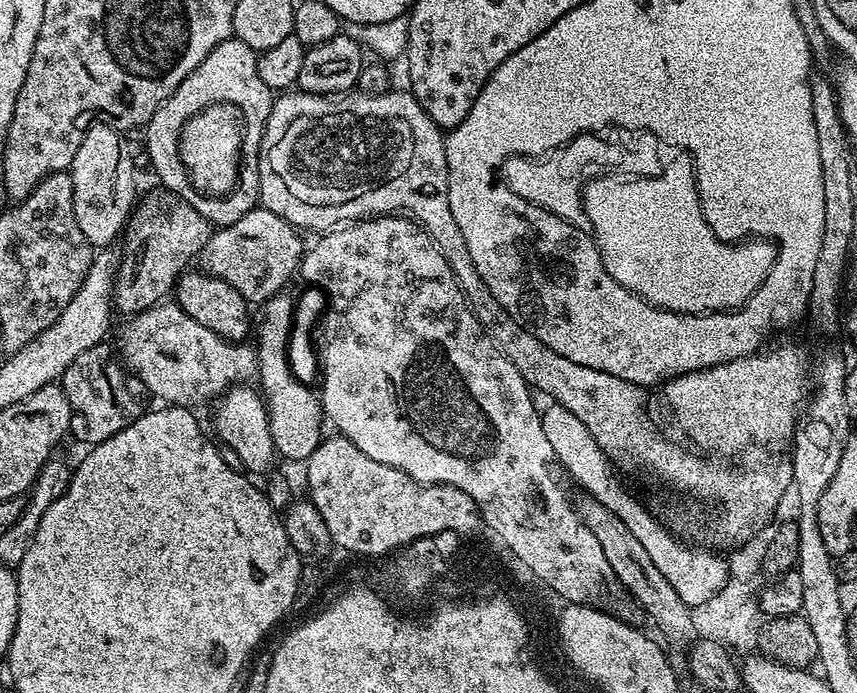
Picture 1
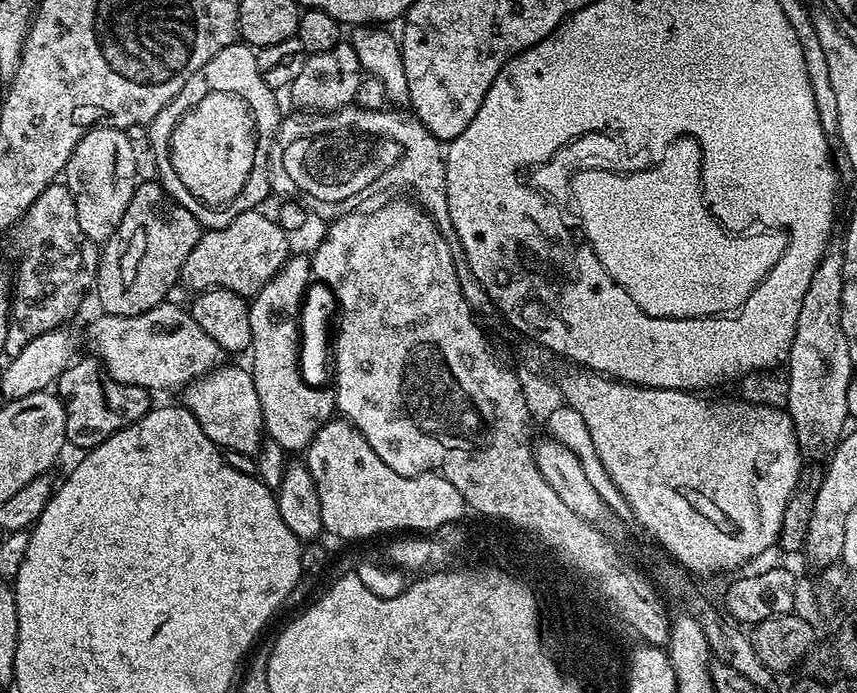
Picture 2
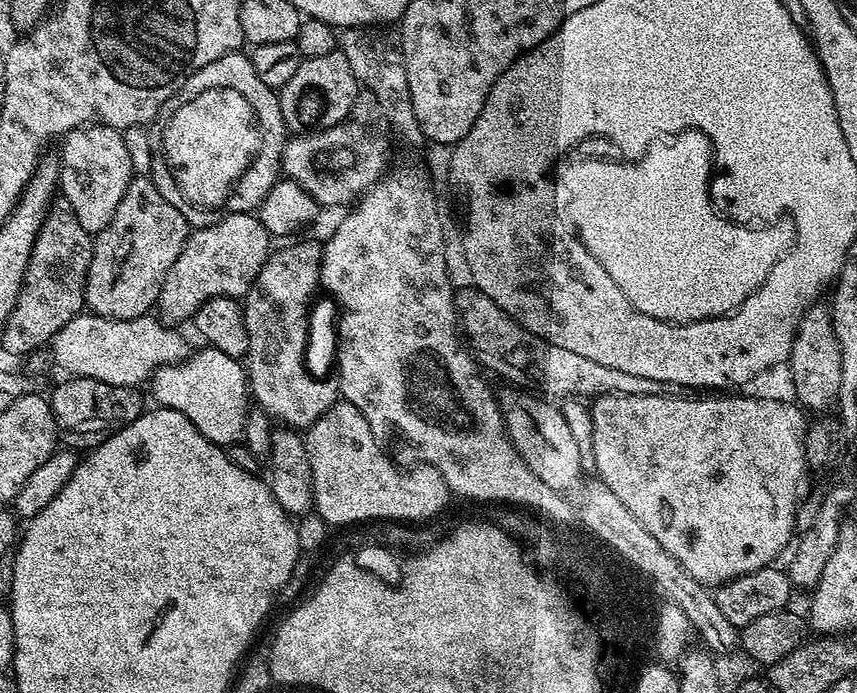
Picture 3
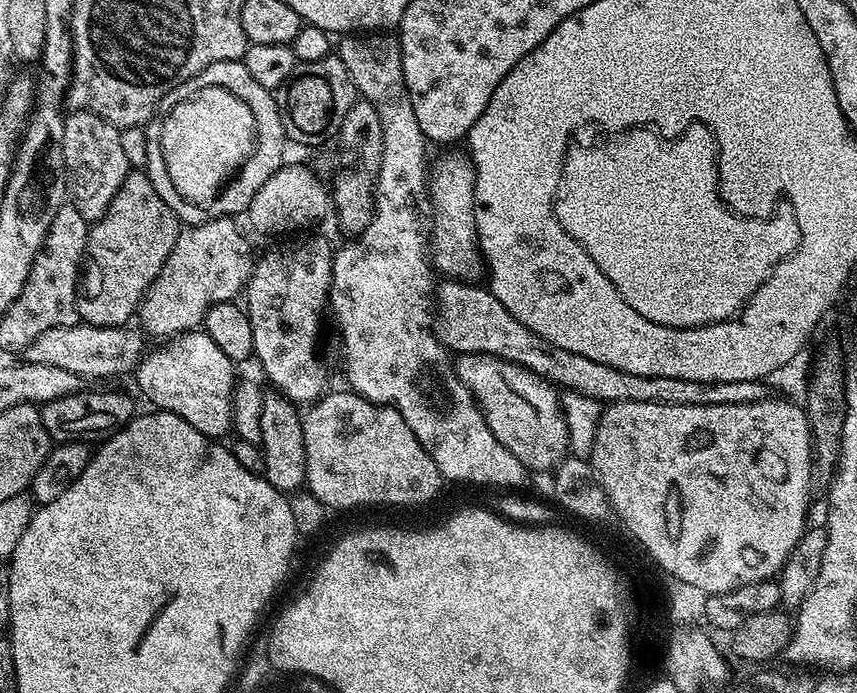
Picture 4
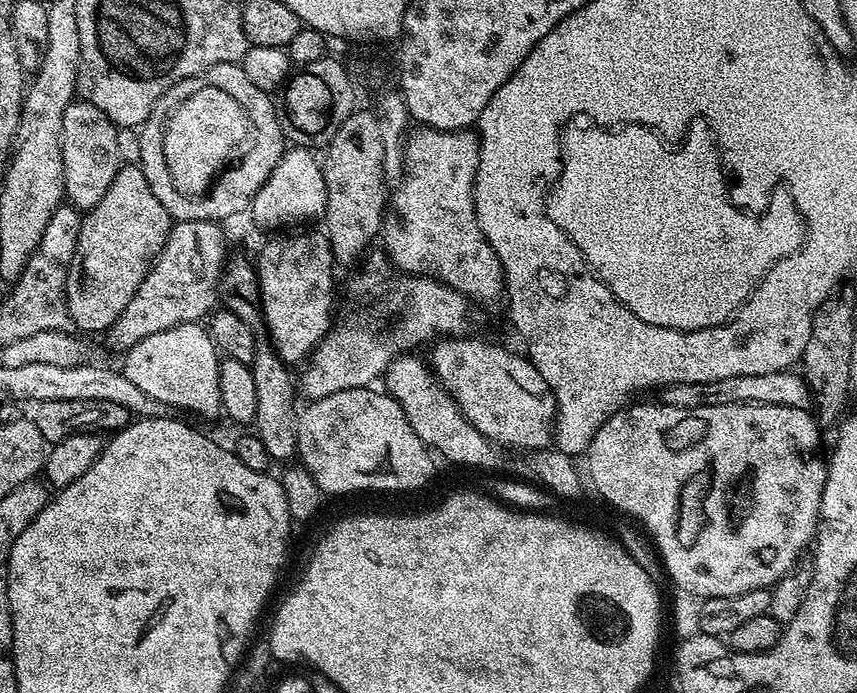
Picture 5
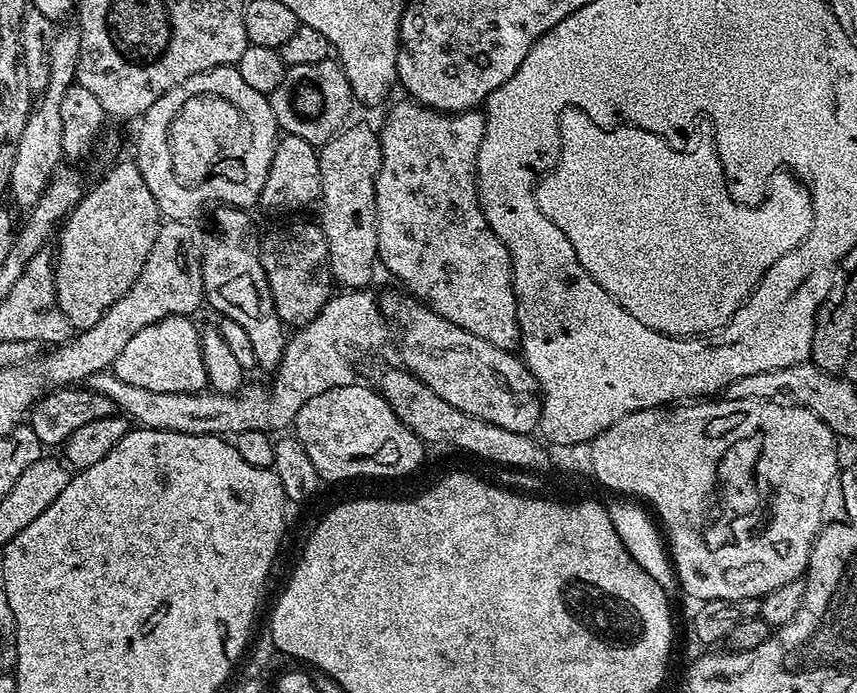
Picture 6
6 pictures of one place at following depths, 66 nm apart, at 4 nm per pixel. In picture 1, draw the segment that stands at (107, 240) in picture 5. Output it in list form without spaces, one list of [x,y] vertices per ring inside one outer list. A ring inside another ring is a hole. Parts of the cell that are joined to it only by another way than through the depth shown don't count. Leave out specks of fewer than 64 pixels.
[[[163,186],[157,189],[135,205],[126,225],[120,270],[114,281],[114,308],[117,313],[144,312],[161,303],[167,297],[164,295],[175,289],[180,277],[191,265],[188,263],[203,253],[214,231],[213,225],[190,202]]]

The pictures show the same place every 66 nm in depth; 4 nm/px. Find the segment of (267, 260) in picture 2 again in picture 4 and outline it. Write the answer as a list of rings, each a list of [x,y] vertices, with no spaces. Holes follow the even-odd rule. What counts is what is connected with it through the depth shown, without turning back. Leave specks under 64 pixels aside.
[[[218,216],[180,231],[174,250],[170,250],[170,258],[166,258],[162,270],[148,287],[148,293],[140,304],[139,327],[149,337],[175,338],[199,329],[205,314],[215,304],[235,301],[236,295],[240,292],[240,296],[245,291],[253,274],[254,255],[236,222],[235,219]]]

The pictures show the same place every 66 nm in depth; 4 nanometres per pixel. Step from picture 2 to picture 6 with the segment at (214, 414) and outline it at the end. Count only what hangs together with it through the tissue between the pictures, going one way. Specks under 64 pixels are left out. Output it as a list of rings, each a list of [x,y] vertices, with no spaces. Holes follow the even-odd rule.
[[[171,316],[162,318],[160,322],[154,322],[154,326],[146,326],[146,330],[138,330],[122,354],[112,363],[110,369],[122,382],[130,382],[130,386],[142,386],[146,390],[158,390],[159,392],[202,392],[208,384],[206,367],[203,366],[202,346],[200,345],[201,329],[192,325],[193,321],[187,316]]]

